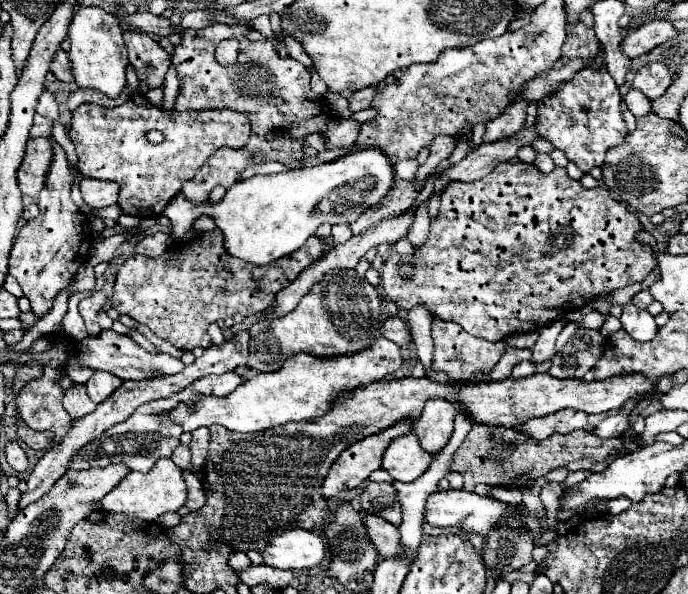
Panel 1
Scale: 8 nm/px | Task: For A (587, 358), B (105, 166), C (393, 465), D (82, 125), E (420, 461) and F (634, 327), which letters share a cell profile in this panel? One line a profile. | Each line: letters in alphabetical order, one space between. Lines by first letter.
A
B D
C E
F

